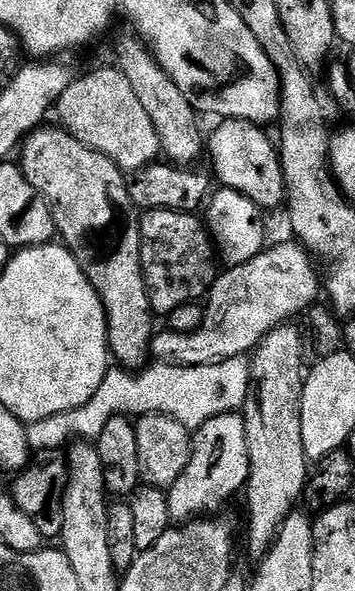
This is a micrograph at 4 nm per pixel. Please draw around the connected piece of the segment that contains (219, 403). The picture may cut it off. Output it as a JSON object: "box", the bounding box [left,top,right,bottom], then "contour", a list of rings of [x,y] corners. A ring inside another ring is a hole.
{"box":[28,357,250,451],"contour":[[[245,357],[227,359],[203,367],[153,363],[137,372],[113,367],[103,383],[99,383],[99,391],[95,391],[95,395],[91,395],[91,399],[83,403],[83,407],[51,415],[51,419],[32,422],[28,426],[29,446],[35,451],[64,450],[78,439],[96,442],[97,437],[103,435],[103,427],[107,427],[113,417],[136,419],[152,413],[179,419],[179,423],[196,431],[200,425],[207,423],[207,419],[244,410],[250,392],[249,361]]]}

